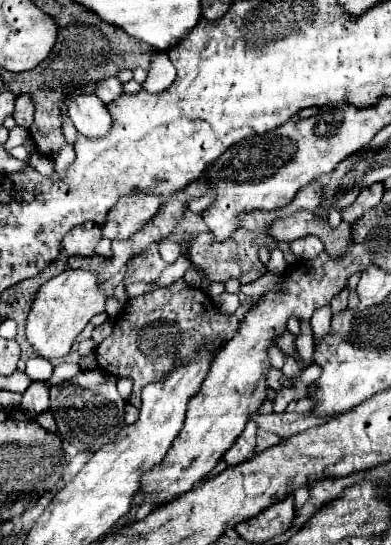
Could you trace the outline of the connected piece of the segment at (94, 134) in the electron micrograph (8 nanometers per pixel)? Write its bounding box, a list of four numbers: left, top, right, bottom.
[68,94,112,138]

